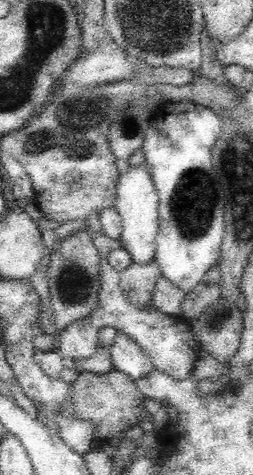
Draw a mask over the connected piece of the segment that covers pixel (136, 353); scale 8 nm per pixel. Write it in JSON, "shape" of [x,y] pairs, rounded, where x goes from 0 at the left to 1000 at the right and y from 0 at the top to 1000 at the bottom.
{"shape":[[[478,699],[455,707],[431,733],[451,779],[502,787],[522,800],[585,792],[617,779],[557,728]]]}

